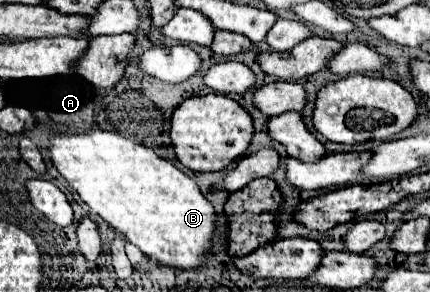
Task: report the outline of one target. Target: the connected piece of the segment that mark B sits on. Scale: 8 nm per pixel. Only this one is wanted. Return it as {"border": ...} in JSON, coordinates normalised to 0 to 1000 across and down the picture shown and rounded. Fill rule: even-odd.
{"border":[[[209,442],[153,469],[121,469],[112,517],[121,565],[167,634],[186,682],[256,777],[293,805],[298,825],[312,832],[349,887],[414,921],[460,921],[460,908],[484,880],[479,860],[493,825],[493,791],[502,784],[498,709],[484,682],[474,682],[451,613],[428,599],[395,551],[367,538],[358,510],[260,449]]]}

